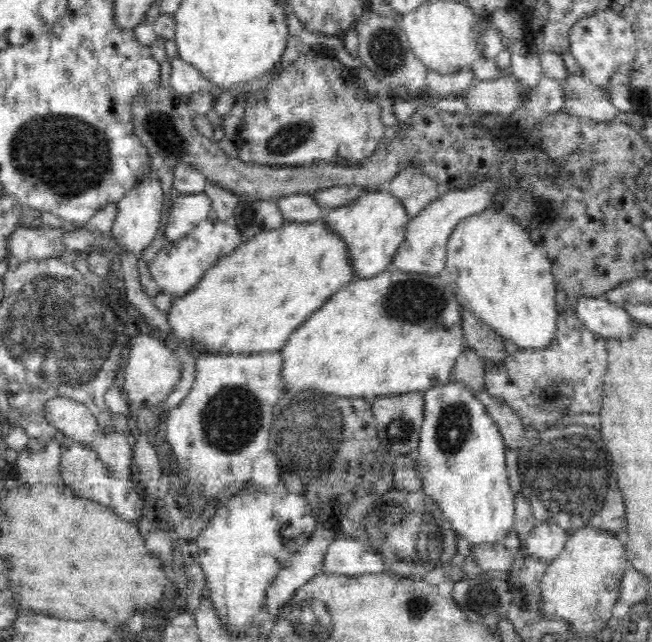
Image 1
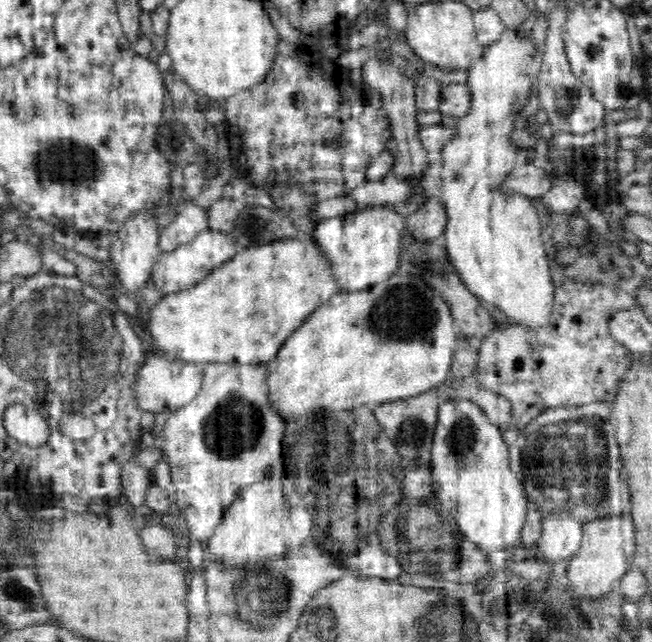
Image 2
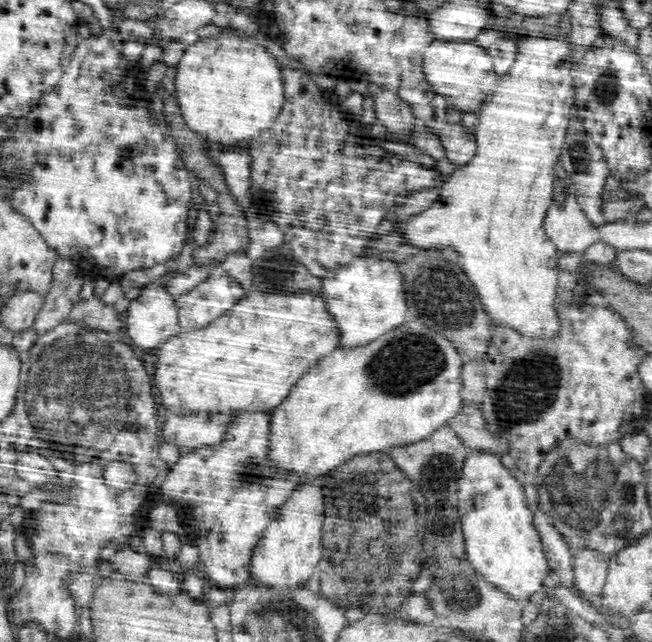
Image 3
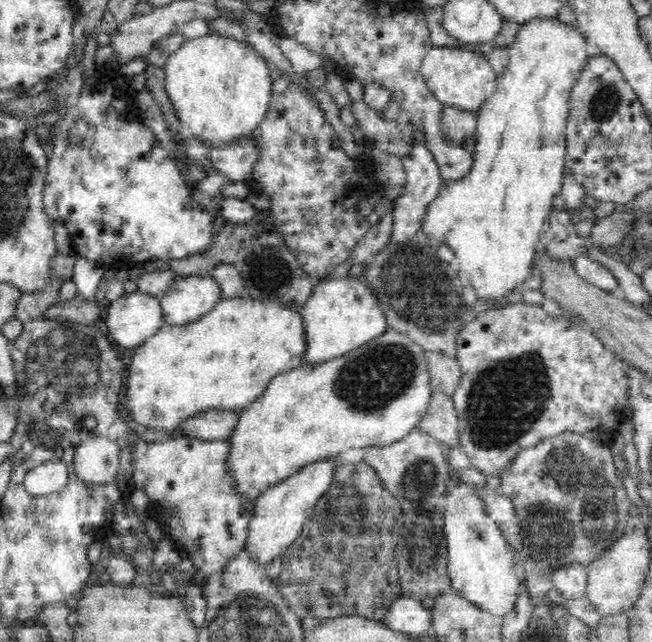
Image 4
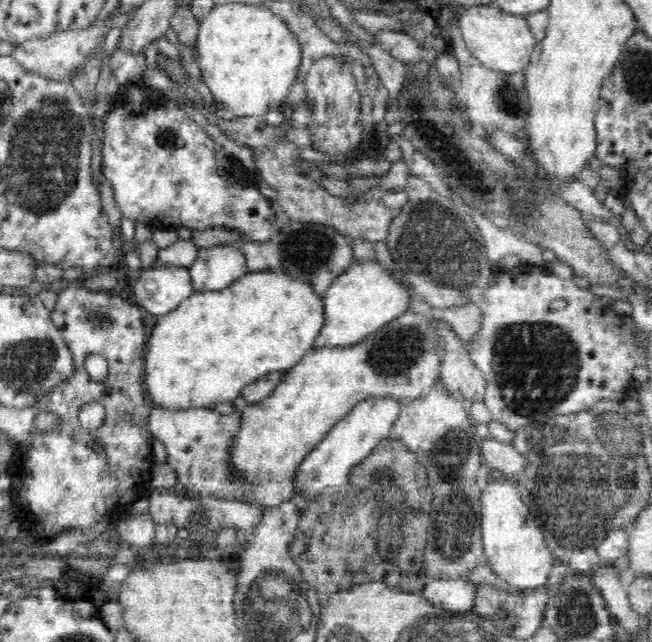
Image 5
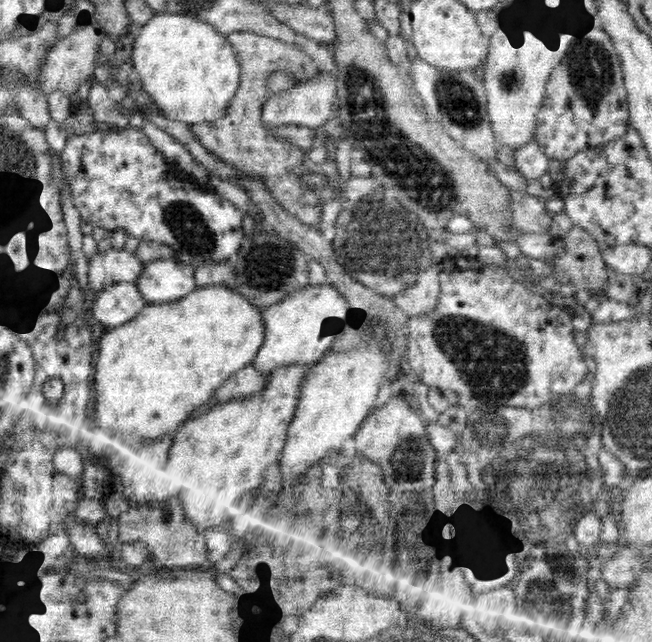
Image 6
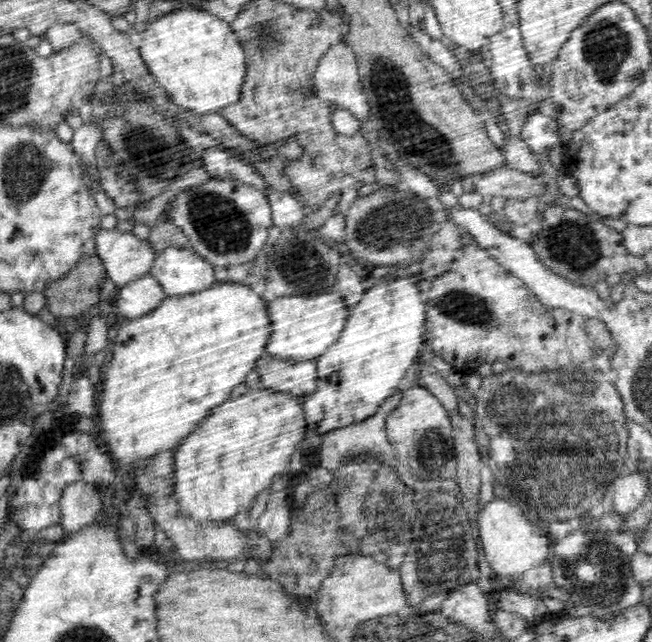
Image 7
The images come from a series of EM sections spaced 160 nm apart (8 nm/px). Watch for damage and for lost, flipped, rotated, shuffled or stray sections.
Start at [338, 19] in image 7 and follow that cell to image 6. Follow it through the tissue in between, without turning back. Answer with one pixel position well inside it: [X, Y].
[239, 140]

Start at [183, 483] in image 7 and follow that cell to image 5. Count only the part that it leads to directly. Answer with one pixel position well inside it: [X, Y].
[402, 361]

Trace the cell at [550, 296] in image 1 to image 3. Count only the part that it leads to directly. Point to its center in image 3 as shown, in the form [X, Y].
[492, 211]

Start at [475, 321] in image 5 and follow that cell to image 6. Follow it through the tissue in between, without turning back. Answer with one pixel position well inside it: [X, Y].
[420, 301]

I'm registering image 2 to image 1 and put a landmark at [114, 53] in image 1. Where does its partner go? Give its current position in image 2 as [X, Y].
[111, 59]

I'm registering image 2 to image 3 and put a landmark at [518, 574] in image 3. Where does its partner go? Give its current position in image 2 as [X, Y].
[498, 538]

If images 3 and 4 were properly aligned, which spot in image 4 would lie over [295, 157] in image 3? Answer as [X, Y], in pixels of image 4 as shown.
[288, 152]

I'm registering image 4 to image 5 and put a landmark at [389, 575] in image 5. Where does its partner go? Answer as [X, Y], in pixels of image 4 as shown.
[361, 612]

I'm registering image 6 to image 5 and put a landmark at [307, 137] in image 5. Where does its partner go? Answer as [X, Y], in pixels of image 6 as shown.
[257, 138]

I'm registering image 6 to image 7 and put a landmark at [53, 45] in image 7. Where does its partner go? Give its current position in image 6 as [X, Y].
[36, 60]

